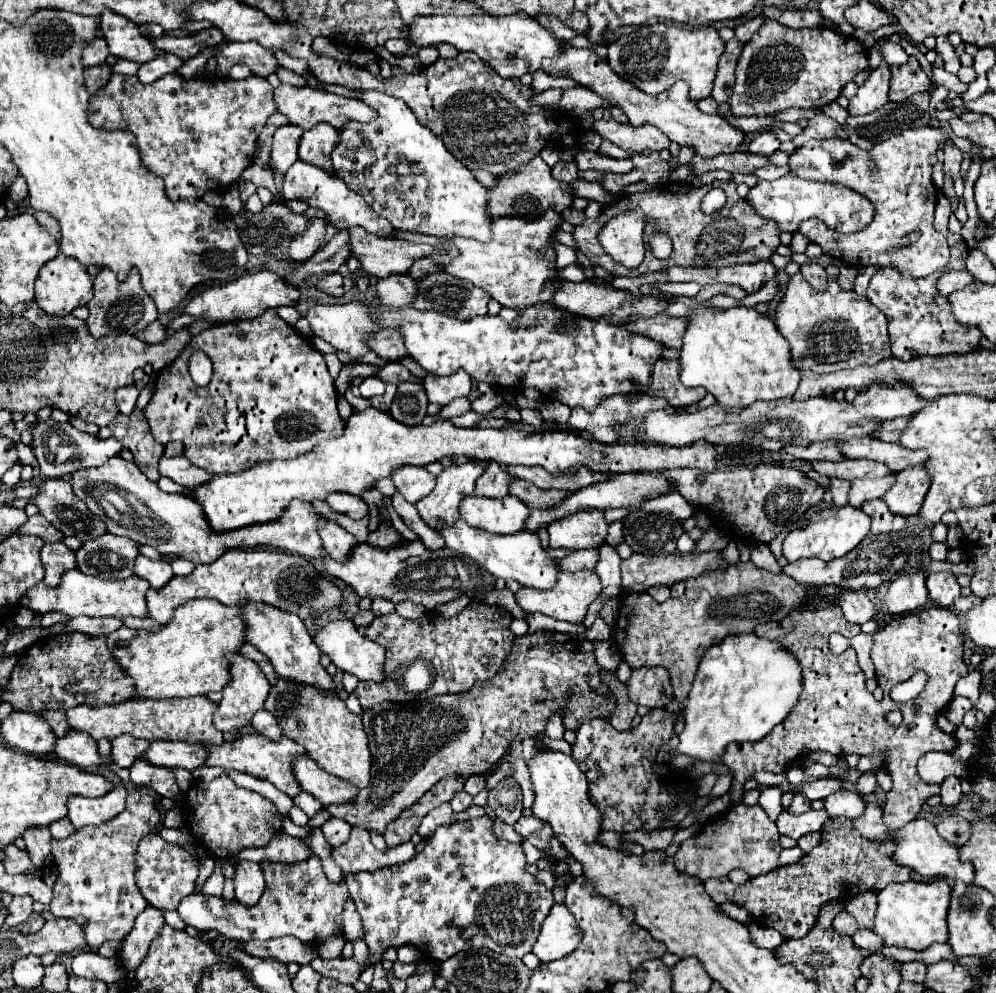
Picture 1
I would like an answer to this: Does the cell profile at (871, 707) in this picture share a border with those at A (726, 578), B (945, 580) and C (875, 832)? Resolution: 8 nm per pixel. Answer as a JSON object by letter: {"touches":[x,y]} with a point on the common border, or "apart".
{"A":{"touches":[781,618]},"B":{"touches":[943,607]},"C":{"touches":[883,819]}}

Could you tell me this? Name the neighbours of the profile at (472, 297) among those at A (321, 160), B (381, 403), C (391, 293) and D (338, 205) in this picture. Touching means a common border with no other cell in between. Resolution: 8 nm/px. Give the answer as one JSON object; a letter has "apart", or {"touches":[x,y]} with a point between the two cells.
{"A":"apart","B":"apart","C":{"touches":[416,293]},"D":"apart"}

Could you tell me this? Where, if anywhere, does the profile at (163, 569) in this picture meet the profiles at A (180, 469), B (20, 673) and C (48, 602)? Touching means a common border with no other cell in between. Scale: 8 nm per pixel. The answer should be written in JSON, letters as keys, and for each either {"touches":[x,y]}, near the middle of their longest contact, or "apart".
{"A":"apart","B":"apart","C":{"touches":[143,579]}}

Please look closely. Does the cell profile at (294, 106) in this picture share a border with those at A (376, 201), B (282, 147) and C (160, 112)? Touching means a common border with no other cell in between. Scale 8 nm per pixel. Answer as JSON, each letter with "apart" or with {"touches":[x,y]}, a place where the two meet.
{"A":{"touches":[360,121]},"B":{"touches":[297,125]},"C":{"touches":[275,100]}}

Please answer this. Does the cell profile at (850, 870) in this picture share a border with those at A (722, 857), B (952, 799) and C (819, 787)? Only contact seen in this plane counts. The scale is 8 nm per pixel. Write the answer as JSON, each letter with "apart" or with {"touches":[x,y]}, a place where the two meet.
{"A":{"touches":[764,874]},"B":"apart","C":"apart"}

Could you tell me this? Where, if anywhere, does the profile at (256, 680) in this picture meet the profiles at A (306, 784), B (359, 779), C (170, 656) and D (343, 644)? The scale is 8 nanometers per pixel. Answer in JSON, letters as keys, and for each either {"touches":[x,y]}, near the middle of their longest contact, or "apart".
{"A":"apart","B":{"touches":[266,698]},"C":{"touches":[230,667]},"D":"apart"}

